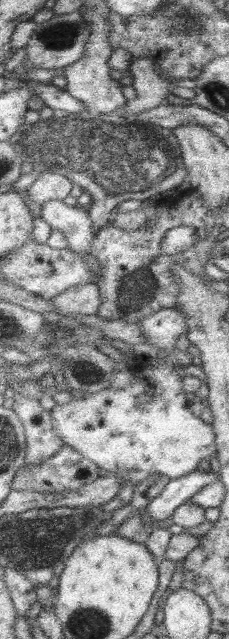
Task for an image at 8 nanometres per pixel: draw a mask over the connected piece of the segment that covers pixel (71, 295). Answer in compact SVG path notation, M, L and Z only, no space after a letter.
M96 282L71 287L54 299L59 313L70 315L97 315L103 307L102 289Z

